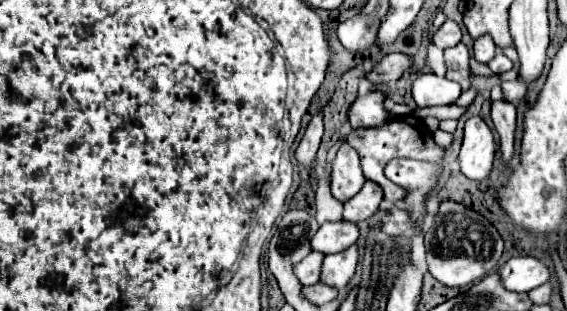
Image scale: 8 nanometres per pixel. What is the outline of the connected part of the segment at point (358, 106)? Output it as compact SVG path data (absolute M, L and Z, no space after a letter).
M374 90L366 96L358 96L348 108L348 122L352 128L368 128L380 126L386 120L386 110L382 106L384 94Z

